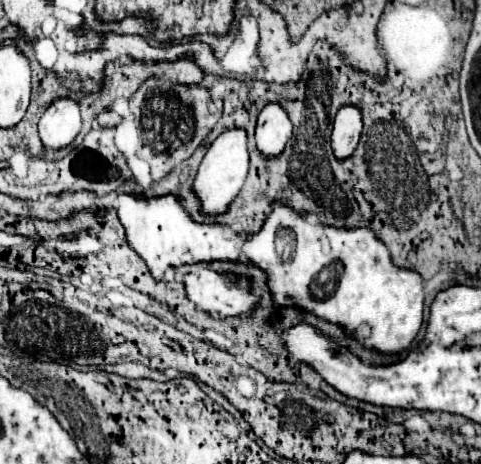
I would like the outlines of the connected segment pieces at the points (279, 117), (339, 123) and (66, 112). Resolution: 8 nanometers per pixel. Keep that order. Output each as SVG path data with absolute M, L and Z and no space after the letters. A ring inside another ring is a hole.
M267 103L259 113L257 121L257 131L255 131L257 149L269 157L281 153L291 137L291 129L293 123L287 111L279 103Z
M357 105L341 107L337 111L335 127L331 135L333 151L339 159L345 159L355 151L361 131L363 131L363 111Z
M57 97L39 119L39 137L45 147L59 149L69 145L81 131L79 105L71 97Z

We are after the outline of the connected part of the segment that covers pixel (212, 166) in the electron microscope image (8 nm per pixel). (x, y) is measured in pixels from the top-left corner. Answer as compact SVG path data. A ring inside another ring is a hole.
M233 127L223 131L207 149L199 173L195 177L195 191L203 203L203 211L209 215L217 215L227 211L229 203L237 197L239 189L245 183L247 177L247 167L249 167L249 139L247 131L243 127Z

